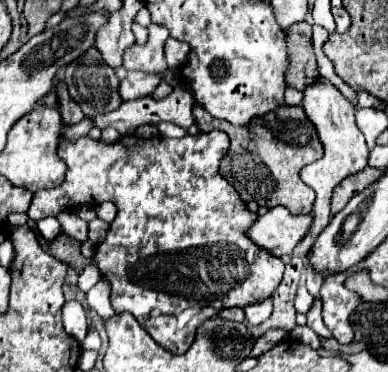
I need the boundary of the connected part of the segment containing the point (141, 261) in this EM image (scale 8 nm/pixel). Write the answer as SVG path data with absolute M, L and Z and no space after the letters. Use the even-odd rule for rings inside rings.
M209 131L209 133L199 133L199 135L185 135L183 139L169 139L169 137L153 137L153 139L141 139L137 135L123 135L117 143L101 143L97 139L91 139L89 135L77 139L77 141L69 141L69 139L61 139L59 143L59 157L65 161L67 165L67 173L65 173L65 181L61 183L61 187L57 189L43 189L43 191L37 191L33 201L31 201L31 207L27 211L29 219L33 221L39 221L43 217L49 217L49 215L59 215L61 211L67 211L67 209L75 209L77 207L77 201L113 201L117 205L117 217L115 221L109 225L109 231L107 231L107 237L105 241L101 241L97 247L95 247L95 255L93 255L93 263L99 267L103 279L109 281L111 285L111 307L115 307L117 313L123 313L123 311L129 311L137 317L137 321L141 323L141 327L165 349L169 349L171 353L185 353L193 339L195 339L195 331L197 327L217 315L223 307L245 307L245 305L251 305L251 303L257 303L257 301L265 301L267 297L273 295L273 291L277 289L277 285L281 283L281 277L283 277L283 261L277 259L275 255L269 255L269 251L265 249L259 249L249 237L247 237L247 229L253 225L253 221L257 219L257 213L251 213L247 211L245 203L241 201L241 197L237 195L235 187L219 173L219 161L225 157L229 149L229 137L223 133L223 131Z

